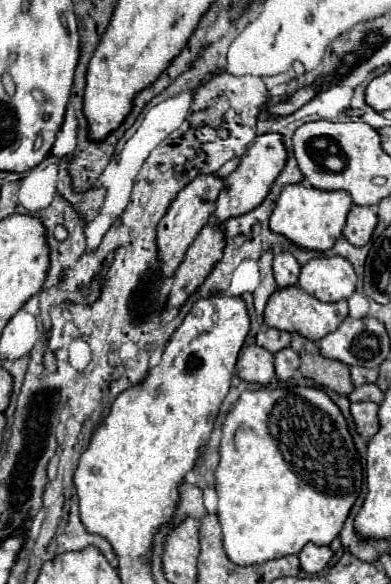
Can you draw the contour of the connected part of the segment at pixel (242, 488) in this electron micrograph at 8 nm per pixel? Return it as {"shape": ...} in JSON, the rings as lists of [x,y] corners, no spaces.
{"shape":[[[321,388],[245,390],[227,414],[221,430],[221,460],[215,470],[215,490],[219,496],[217,516],[229,560],[249,566],[297,554],[307,542],[329,546],[341,532],[363,484],[361,458],[339,406]]]}

